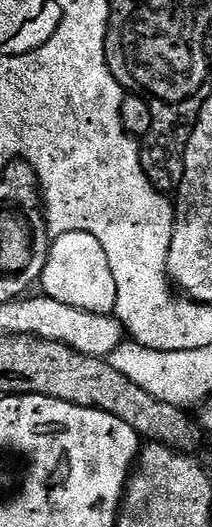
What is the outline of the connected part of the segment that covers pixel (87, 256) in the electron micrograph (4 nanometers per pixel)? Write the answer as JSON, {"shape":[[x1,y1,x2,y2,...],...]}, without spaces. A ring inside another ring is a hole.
{"shape":[[71,232,70,234,62,234,61,236,55,237,55,239,51,241,51,245,48,249,48,261,42,270,38,284,39,287,44,287,41,288,43,295,54,298,58,302,62,302,71,308,86,310,87,312,93,312,99,316,107,316,116,311,118,286,114,282,112,258,106,254,102,242,98,242,98,238,94,238,94,234]]}

